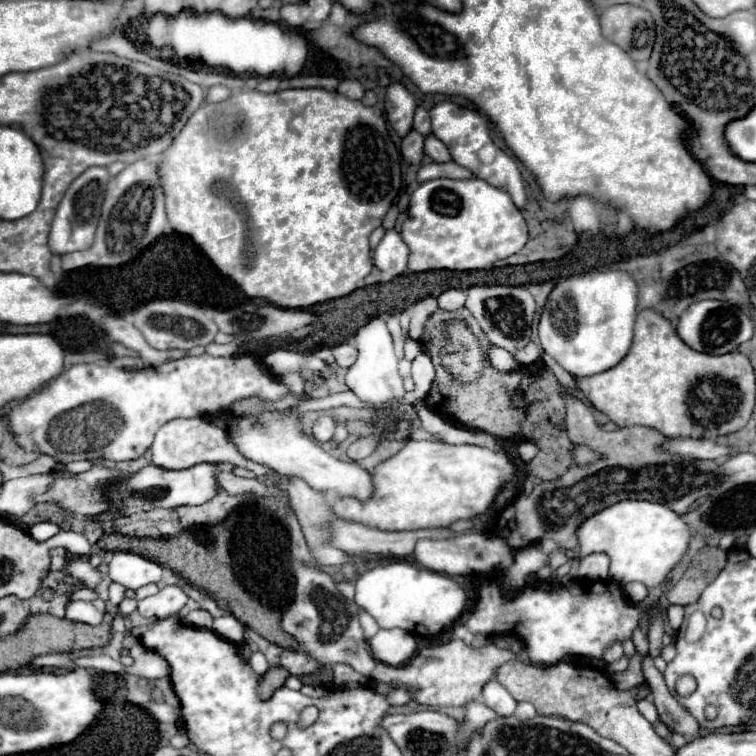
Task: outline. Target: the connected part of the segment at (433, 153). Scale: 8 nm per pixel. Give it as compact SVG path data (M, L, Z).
M434 135L426 137L424 153L428 157L432 157L436 163L448 163L448 161L452 161L452 155L448 155L448 147L444 147L444 143L440 143L440 139L436 139Z

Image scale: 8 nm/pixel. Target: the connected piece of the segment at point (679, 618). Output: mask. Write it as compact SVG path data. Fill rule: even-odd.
M670 605L670 607L666 609L666 615L668 615L670 627L672 627L674 631L678 631L680 625L682 625L682 621L684 621L684 607L682 607L682 605Z

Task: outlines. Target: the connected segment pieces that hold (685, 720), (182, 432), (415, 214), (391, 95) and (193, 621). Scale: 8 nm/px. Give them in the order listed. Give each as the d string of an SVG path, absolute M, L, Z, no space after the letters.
M646 657L642 661L642 671L646 677L646 683L652 689L652 699L654 705L658 709L660 721L674 733L680 735L688 735L692 739L700 737L700 725L696 723L696 719L672 697L672 693L668 691L666 683L664 683L664 675L654 667L654 659Z
M202 417L168 421L166 425L162 425L158 429L150 451L152 451L152 463L156 467L164 467L170 471L188 469L188 467L194 467L198 463L232 463L236 467L250 469L256 475L264 475L270 471L264 465L252 463L252 459L244 459L244 455L240 455L240 451L236 451L236 447L232 447L232 439L228 439L228 429L218 427L218 425L214 425Z
M434 179L412 193L400 235L410 247L410 271L470 271L490 269L496 261L518 253L528 241L528 225L508 193L482 179Z
M394 83L386 89L386 111L388 111L388 121L394 127L394 131L400 137L408 135L408 131L412 129L416 101L404 85Z
M203 609L191 611L184 619L183 622L186 625L200 628L209 628L209 622L212 622L214 618L209 612Z

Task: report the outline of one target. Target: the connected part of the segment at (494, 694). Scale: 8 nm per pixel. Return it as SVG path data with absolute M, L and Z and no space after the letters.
M490 681L486 683L484 691L482 691L482 703L488 705L490 709L494 709L498 715L514 715L518 701L512 699L512 695L498 683L498 681Z

